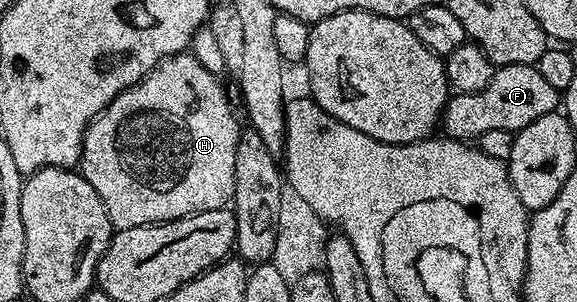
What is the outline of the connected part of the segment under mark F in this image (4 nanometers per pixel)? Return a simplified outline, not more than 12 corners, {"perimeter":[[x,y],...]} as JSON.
{"perimeter":[[498,67],[481,92],[452,93],[446,137],[518,132],[556,113],[537,67]]}

